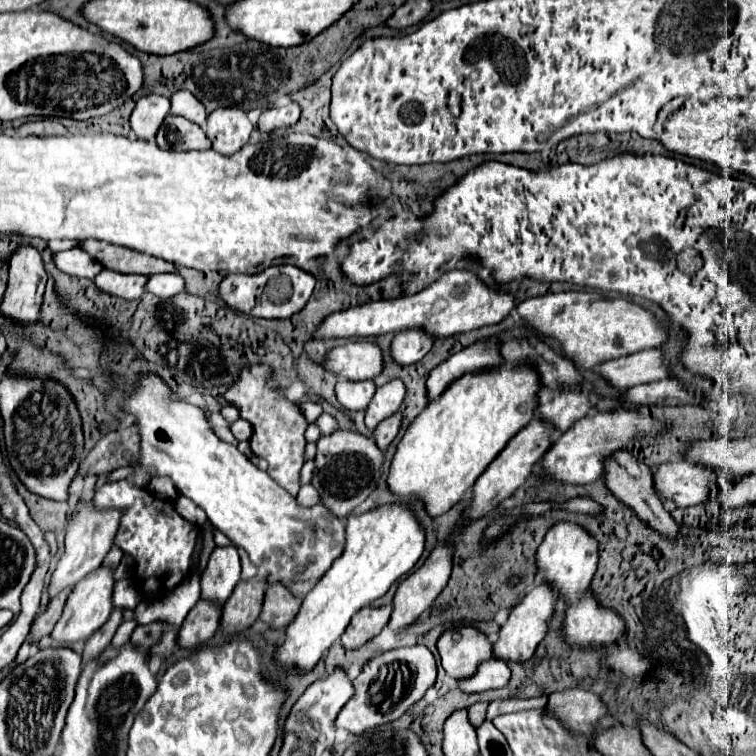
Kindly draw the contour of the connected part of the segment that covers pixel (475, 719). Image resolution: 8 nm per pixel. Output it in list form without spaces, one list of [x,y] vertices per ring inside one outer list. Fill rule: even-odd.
[[[475,703],[469,707],[469,719],[475,727],[479,727],[485,721],[485,713],[487,713],[487,703]]]

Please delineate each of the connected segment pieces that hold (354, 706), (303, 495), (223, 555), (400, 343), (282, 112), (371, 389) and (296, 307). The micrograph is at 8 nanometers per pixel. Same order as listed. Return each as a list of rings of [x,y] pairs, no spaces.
[[[425,645],[399,647],[371,657],[353,679],[353,697],[343,705],[335,719],[335,727],[343,727],[353,735],[361,735],[365,729],[399,719],[411,705],[415,705],[437,677],[437,665],[433,653]]]
[[[303,485],[301,491],[299,491],[299,495],[297,495],[297,501],[311,507],[313,503],[319,503],[321,501],[321,495],[319,495],[319,491],[313,485]]]
[[[233,545],[215,547],[205,571],[201,573],[201,597],[225,603],[233,587],[237,585],[239,577],[241,577],[241,563],[237,549]]]
[[[405,329],[395,335],[391,355],[399,365],[411,365],[421,361],[421,357],[431,351],[433,341],[433,335],[423,329]]]
[[[291,103],[283,109],[269,109],[259,117],[257,129],[263,133],[271,133],[273,129],[295,125],[299,121],[299,117],[301,117],[301,109],[297,103]]]
[[[339,379],[335,387],[337,399],[341,405],[349,411],[359,411],[365,409],[375,393],[375,383],[373,381],[349,381],[349,379]]]
[[[277,265],[265,269],[259,275],[227,275],[221,281],[219,295],[229,307],[247,315],[265,319],[291,319],[301,311],[301,307],[307,305],[314,287],[315,277],[305,273],[303,269],[297,269],[293,265]]]

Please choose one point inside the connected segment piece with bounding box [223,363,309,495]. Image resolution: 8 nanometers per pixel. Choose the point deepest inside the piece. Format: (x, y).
(279, 426)

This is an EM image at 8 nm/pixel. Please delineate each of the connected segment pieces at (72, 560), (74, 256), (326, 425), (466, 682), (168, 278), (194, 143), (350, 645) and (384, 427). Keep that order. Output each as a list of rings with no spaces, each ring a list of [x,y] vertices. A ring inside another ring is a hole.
[[[79,501],[75,511],[71,513],[69,521],[67,521],[67,535],[65,535],[65,551],[59,559],[59,565],[51,577],[51,585],[49,585],[49,597],[57,595],[61,589],[65,587],[75,587],[83,575],[87,575],[89,571],[97,569],[105,555],[109,553],[109,549],[113,547],[113,539],[117,535],[119,529],[119,521],[121,521],[121,511],[119,509],[105,509],[105,511],[97,511],[97,507],[93,505],[93,501]]]
[[[69,249],[69,251],[61,251],[55,253],[55,265],[69,273],[69,275],[77,275],[77,277],[97,277],[105,267],[101,263],[97,263],[97,259],[93,259],[89,253],[85,253],[83,249]]]
[[[323,413],[315,423],[321,427],[321,433],[323,433],[323,435],[331,435],[331,431],[335,433],[335,431],[339,429],[337,419],[335,419],[333,415],[329,415],[329,413]]]
[[[491,657],[487,661],[483,661],[477,669],[475,675],[467,677],[467,679],[459,679],[457,687],[461,691],[471,691],[471,693],[479,693],[479,691],[487,691],[487,689],[497,689],[503,687],[509,681],[509,667],[503,659]]]
[[[165,273],[165,275],[151,275],[149,277],[149,287],[145,287],[147,293],[153,293],[161,299],[171,299],[179,293],[185,291],[185,281],[183,277],[177,273]]]
[[[167,115],[165,123],[161,125],[161,131],[157,133],[157,145],[167,151],[169,149],[193,151],[193,149],[209,149],[211,141],[197,123],[185,117]]]
[[[365,607],[361,611],[357,611],[357,615],[353,615],[349,627],[345,629],[345,633],[341,635],[343,647],[345,649],[359,649],[363,647],[369,639],[373,639],[375,635],[381,633],[381,629],[387,625],[391,615],[391,607]]]
[[[395,413],[395,415],[391,415],[389,419],[385,419],[379,427],[377,427],[377,431],[375,431],[375,441],[377,441],[377,445],[381,445],[381,451],[385,451],[387,447],[389,447],[389,443],[397,437],[397,433],[399,433],[399,429],[401,429],[401,413]]]

